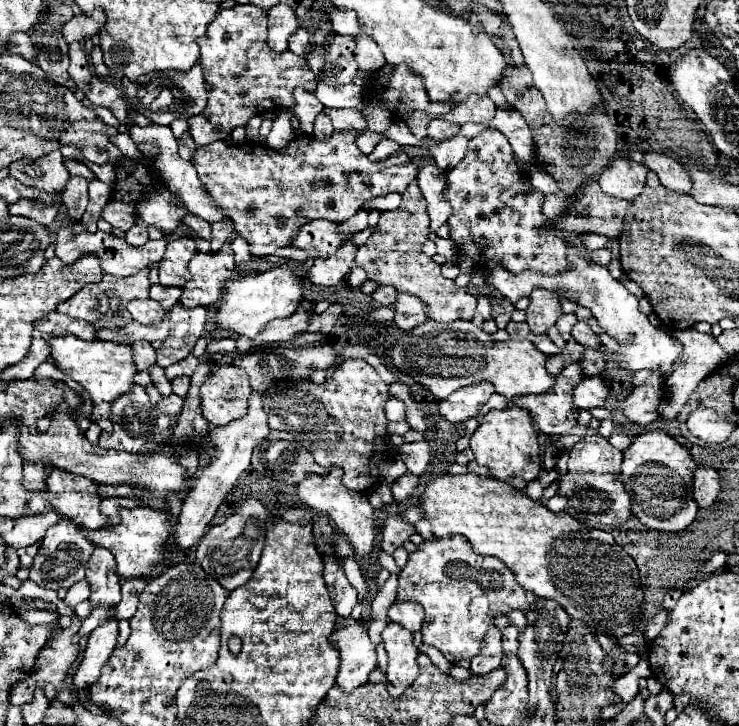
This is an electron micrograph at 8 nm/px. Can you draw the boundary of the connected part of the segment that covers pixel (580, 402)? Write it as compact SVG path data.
M585 377L573 391L573 401L579 409L605 407L609 401L611 383L601 377Z

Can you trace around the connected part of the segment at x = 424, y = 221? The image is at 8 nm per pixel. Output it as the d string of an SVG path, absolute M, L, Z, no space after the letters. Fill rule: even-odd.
M413 181L403 193L401 207L395 211L383 211L377 223L377 231L357 249L355 263L367 271L367 277L377 285L391 285L397 291L415 295L427 303L427 313L437 323L453 323L459 319L471 321L477 309L477 299L467 289L457 289L453 281L441 275L441 267L421 251L421 245L429 235L429 215L421 201L421 191Z

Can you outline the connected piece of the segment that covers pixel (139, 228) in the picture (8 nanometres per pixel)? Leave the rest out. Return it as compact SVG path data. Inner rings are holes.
M135 223L135 225L127 231L125 241L127 241L129 245L135 245L135 247L145 245L145 243L149 241L149 235L147 235L147 225L143 225L143 223Z

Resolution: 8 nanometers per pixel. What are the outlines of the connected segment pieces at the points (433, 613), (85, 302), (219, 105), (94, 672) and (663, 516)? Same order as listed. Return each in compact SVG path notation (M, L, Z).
M453 535L443 539L425 541L417 547L415 553L409 555L407 565L399 573L399 589L397 589L399 601L417 601L425 607L425 621L423 621L423 641L427 645L437 647L449 663L457 663L461 659L471 661L475 655L483 649L485 633L493 627L493 619L503 613L509 615L511 611L519 609L523 613L529 611L527 591L517 583L511 569L505 567L495 557L481 557L473 551L471 543L465 537Z
M143 269L137 275L127 277L127 279L117 279L113 275L105 275L99 283L85 285L79 293L75 293L75 297L59 303L57 311L63 313L63 315L69 315L73 319L89 321L91 325L95 325L95 329L123 329L133 319L125 311L123 305L127 305L133 299L145 299L145 297L149 297L151 283L149 283L147 275L149 275L149 269Z
M251 3L219 11L207 37L201 41L199 63L207 85L207 107L203 113L187 119L189 133L197 147L227 139L235 127L247 125L255 113L293 109L293 91L297 85L305 87L309 93L315 93L317 87L307 59L291 51L277 53L267 45L267 13Z
M111 617L107 623L99 625L89 635L87 649L83 651L83 661L81 661L81 665L73 677L73 685L77 689L87 689L99 679L101 667L105 665L107 657L111 655L111 651L117 645L117 635L119 635L119 629L117 629L115 617Z
M651 429L633 437L633 443L623 453L621 481L631 495L633 515L655 531L683 531L697 517L697 503L693 497L693 473L697 463L687 447L679 445L661 429Z

